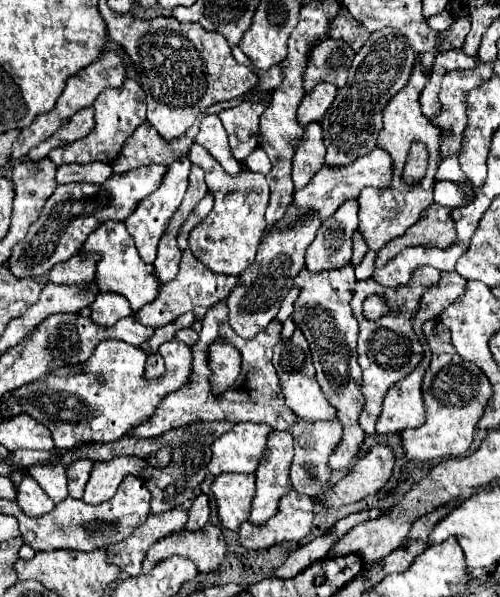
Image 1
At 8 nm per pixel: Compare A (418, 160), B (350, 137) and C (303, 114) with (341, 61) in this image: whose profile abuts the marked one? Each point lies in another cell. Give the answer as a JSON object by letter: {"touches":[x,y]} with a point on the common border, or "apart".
{"A":"apart","B":{"touches":[347,71]},"C":{"touches":[323,81]}}

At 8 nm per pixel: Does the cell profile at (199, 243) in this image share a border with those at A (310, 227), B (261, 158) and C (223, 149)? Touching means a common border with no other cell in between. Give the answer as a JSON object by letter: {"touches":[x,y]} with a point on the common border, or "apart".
{"A":{"touches":[255,255]},"B":{"touches":[255,171]},"C":{"touches":[217,161]}}

